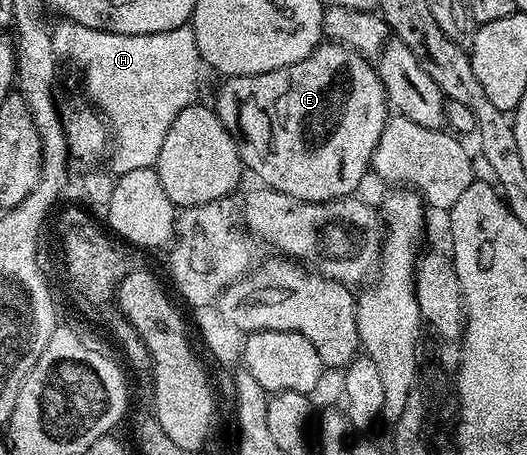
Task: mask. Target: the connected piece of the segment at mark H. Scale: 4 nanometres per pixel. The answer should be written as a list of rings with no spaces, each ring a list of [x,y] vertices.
[[[62,20],[60,23],[52,26],[53,34],[53,54],[62,62],[70,61],[75,68],[81,72],[81,81],[85,84],[85,93],[88,104],[92,105],[102,117],[105,118],[106,126],[111,134],[111,148],[107,153],[107,162],[114,174],[120,175],[127,171],[139,171],[140,169],[152,169],[159,159],[159,151],[163,151],[163,139],[167,139],[167,131],[171,131],[171,123],[175,123],[175,115],[179,115],[179,111],[183,111],[187,106],[194,104],[198,100],[197,88],[201,85],[201,69],[203,70],[203,62],[201,60],[201,52],[195,43],[195,35],[189,25],[181,25],[177,29],[171,31],[163,31],[162,33],[148,33],[147,35],[123,35],[122,33],[108,33],[107,31],[99,31],[91,27],[83,27],[81,23],[74,21]]]

